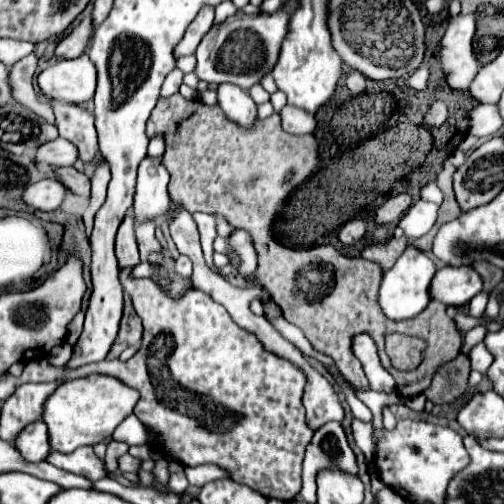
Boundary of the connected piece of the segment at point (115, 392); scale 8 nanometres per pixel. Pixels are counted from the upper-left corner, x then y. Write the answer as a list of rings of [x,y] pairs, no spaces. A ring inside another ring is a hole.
[[[87,375],[87,377],[59,385],[45,401],[43,413],[41,413],[41,419],[47,425],[51,449],[59,453],[71,453],[77,447],[107,441],[113,435],[115,427],[127,415],[131,415],[139,399],[137,395],[139,393],[135,389],[107,375]]]

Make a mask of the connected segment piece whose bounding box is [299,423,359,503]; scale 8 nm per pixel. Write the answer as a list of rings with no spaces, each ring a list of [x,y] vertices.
[[[327,423],[317,429],[311,443],[307,445],[303,459],[303,489],[301,499],[315,503],[315,477],[323,469],[339,469],[349,475],[357,475],[357,459],[347,443],[347,435],[341,423]]]

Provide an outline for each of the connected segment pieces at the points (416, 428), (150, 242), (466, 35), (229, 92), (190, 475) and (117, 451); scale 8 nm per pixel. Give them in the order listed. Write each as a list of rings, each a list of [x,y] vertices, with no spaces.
[[[347,379],[345,383],[353,389],[355,397],[361,399],[373,413],[373,427],[375,427],[375,439],[377,439],[375,467],[379,477],[387,483],[387,487],[391,487],[393,491],[397,491],[411,503],[425,503],[425,501],[443,503],[451,475],[459,473],[459,469],[467,465],[467,451],[463,447],[461,435],[449,427],[441,427],[427,421],[411,421],[411,419],[401,419],[395,431],[381,431],[383,429],[381,411],[385,405],[399,403],[399,395],[397,393],[387,395],[373,389],[361,391],[353,387]]]
[[[155,219],[137,223],[135,231],[137,231],[137,243],[139,243],[139,251],[141,251],[141,259],[143,259],[143,261],[147,259],[147,255],[149,255],[151,251],[161,251],[161,253],[165,253],[165,249],[163,249],[163,247],[159,245],[159,241],[155,239]]]
[[[457,15],[449,19],[441,39],[441,67],[445,83],[453,91],[467,91],[481,67],[473,55],[473,35],[475,15]]]
[[[221,83],[217,87],[217,103],[231,121],[235,121],[243,127],[251,127],[253,119],[257,117],[255,101],[249,97],[249,93],[245,89],[241,89],[237,85]]]
[[[197,465],[197,467],[185,467],[185,477],[191,487],[203,487],[203,483],[215,481],[215,479],[227,479],[229,475],[213,465]]]
[[[114,440],[108,443],[105,455],[105,463],[106,469],[109,473],[114,473],[117,470],[117,459],[119,459],[121,455],[125,454],[126,450],[128,450],[126,443],[117,442]]]

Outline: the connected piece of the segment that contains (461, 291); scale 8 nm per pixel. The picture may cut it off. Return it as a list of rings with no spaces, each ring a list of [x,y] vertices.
[[[441,267],[431,281],[429,297],[445,307],[461,307],[481,289],[481,277],[473,267]]]

